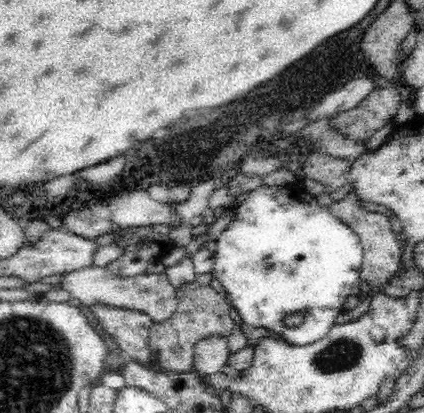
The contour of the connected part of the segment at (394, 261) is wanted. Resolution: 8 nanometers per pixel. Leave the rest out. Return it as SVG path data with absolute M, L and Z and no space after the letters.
M351 191L343 201L337 201L337 203L331 203L329 205L329 211L339 219L343 221L345 225L349 225L359 237L361 237L361 243L363 243L363 249L365 249L365 257L363 257L363 265L361 265L361 281L367 281L371 285L371 289L381 289L385 287L387 283L391 283L391 279L395 279L397 271L399 271L399 265L403 263L401 257L403 257L403 247L401 247L401 241L397 239L397 233L391 231L391 225L389 225L389 217L381 215L381 213L373 213L373 211L365 211L361 209L359 205L359 197L355 191Z

